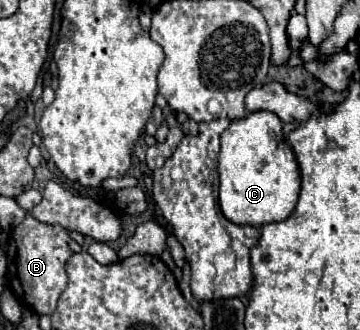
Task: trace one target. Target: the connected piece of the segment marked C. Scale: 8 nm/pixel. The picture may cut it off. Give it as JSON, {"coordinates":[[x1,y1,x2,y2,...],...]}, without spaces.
{"coordinates":[[255,111,231,121,221,135,219,151,219,207,237,225,261,227,283,221,297,205,301,173,295,153,283,135,283,123,275,113]]}

